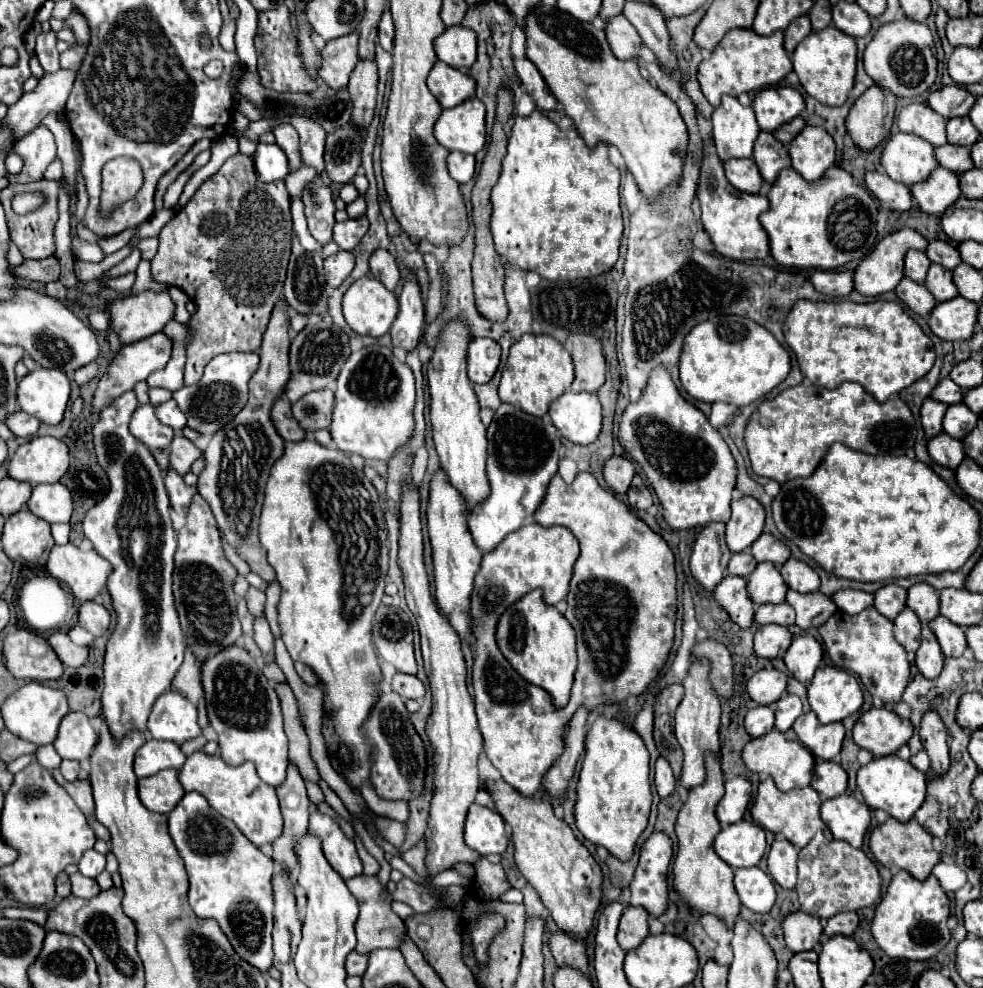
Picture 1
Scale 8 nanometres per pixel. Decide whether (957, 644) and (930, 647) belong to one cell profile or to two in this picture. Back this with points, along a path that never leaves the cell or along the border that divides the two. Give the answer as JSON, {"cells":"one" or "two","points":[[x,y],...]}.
{"cells":"two","points":[[929,623],[930,628],[934,631],[942,647],[945,657]]}

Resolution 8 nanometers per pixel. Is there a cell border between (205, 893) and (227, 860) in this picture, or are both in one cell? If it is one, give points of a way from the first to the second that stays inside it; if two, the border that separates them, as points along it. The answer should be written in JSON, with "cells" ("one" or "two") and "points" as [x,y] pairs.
{"cells":"one","points":[[219,878]]}

